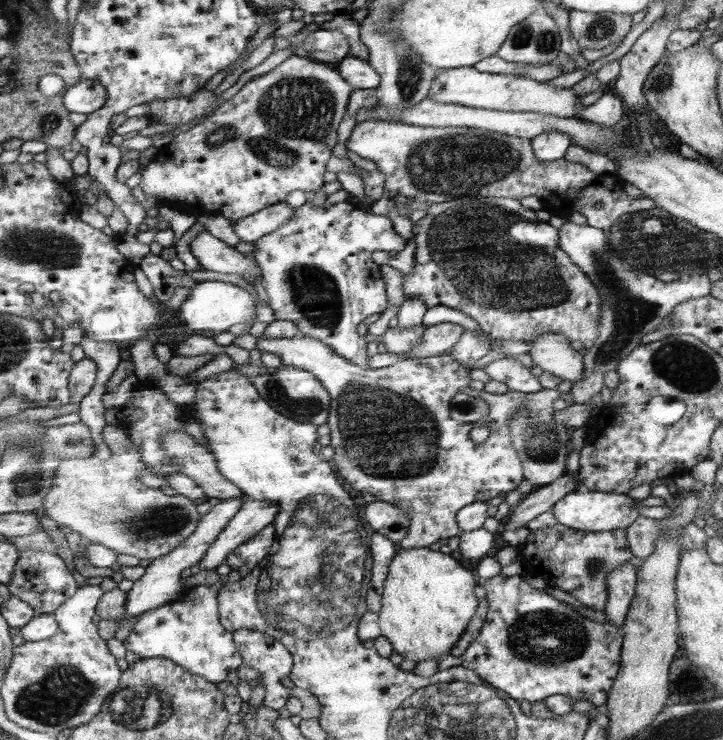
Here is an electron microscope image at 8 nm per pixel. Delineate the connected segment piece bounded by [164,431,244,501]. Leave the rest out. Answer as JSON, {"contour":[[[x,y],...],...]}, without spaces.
{"contour":[[[168,431],[164,436],[164,451],[167,456],[173,456],[173,459],[179,464],[180,474],[189,476],[204,490],[205,496],[219,498],[223,500],[241,499],[243,492],[227,478],[217,471],[217,462],[214,455],[203,445],[200,445],[186,431]]]}

